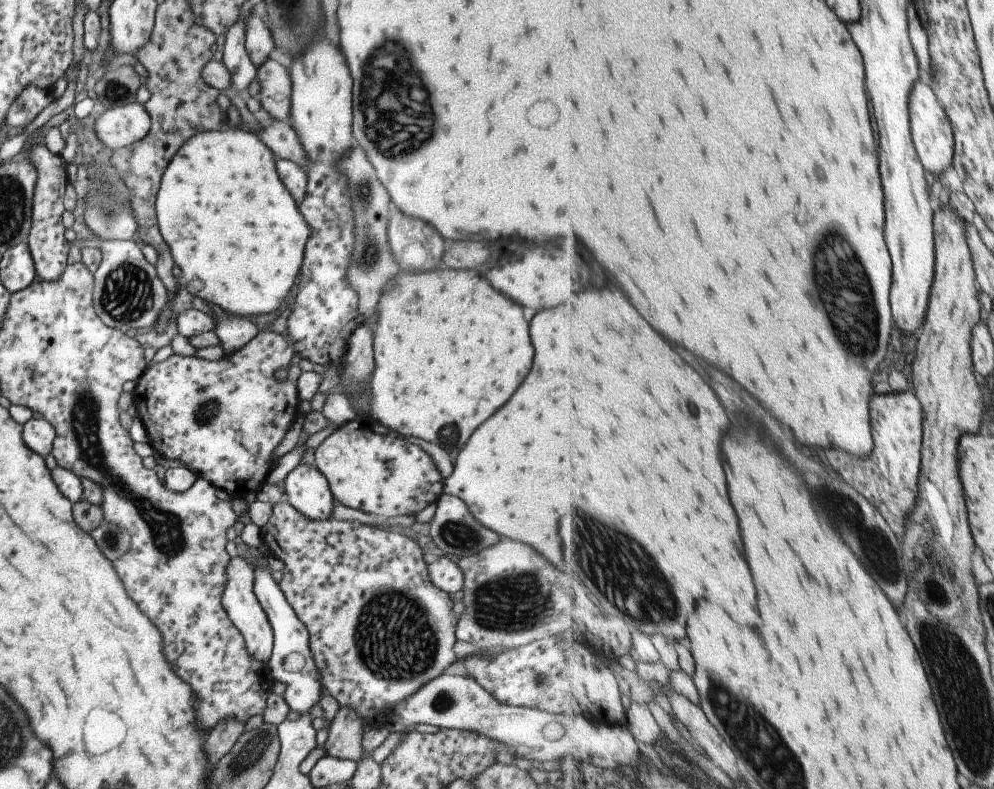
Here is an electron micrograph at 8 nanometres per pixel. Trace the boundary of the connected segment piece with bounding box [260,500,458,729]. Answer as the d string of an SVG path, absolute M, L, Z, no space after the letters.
M284 500L272 506L271 516L260 529L260 535L263 545L267 548L267 555L279 559L283 563L283 574L279 580L278 588L281 590L284 600L291 606L295 617L307 630L309 654L313 658L313 664L315 664L319 676L321 676L319 682L322 682L323 693L335 699L339 708L345 706L347 710L353 710L361 718L361 722L369 726L370 729L383 728L387 724L387 712L392 713L397 704L409 700L409 696L415 690L425 686L429 680L441 676L443 670L456 661L453 644L456 642L454 631L458 620L452 612L454 598L431 584L426 572L426 564L421 558L421 548L400 530L365 526L359 522L337 521L332 517L319 522L311 522L305 520L305 516L301 516Z

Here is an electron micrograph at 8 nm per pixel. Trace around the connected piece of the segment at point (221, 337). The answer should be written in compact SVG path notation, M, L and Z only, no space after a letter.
M207 304L207 306L212 310L212 317L216 320L213 332L224 354L241 348L257 334L258 329L251 320L227 315L217 305Z

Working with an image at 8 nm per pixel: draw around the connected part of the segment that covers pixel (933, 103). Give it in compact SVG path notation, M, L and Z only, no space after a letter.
M919 82L913 89L912 102L910 103L910 114L912 122L912 135L916 144L918 154L925 163L925 168L931 174L943 174L949 166L953 166L955 156L955 138L951 122L947 120L947 112L938 101L935 92L929 84Z

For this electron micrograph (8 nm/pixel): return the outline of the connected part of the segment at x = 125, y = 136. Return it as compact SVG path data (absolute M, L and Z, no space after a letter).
M130 103L107 109L95 120L95 136L103 147L115 151L143 140L150 128L150 119L143 106Z

